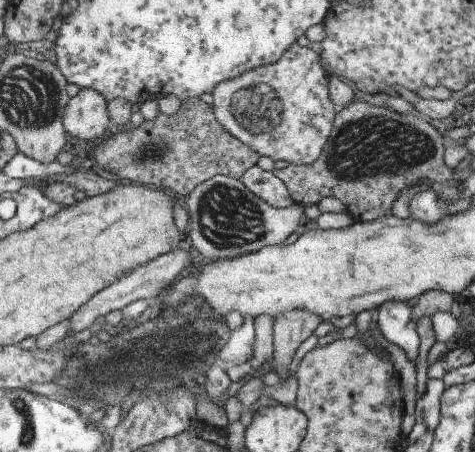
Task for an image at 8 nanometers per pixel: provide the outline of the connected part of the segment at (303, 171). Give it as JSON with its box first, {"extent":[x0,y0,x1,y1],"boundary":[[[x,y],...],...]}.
{"extent":[274,101,459,222],"boundary":[[[363,101],[348,104],[337,112],[335,129],[328,139],[320,157],[309,164],[290,164],[286,168],[274,169],[274,173],[286,183],[294,201],[304,206],[318,205],[320,199],[336,197],[343,200],[348,213],[357,222],[373,222],[384,216],[392,216],[392,205],[400,197],[400,191],[422,179],[434,182],[434,189],[440,190],[443,199],[456,199],[459,178],[444,165],[444,145],[442,134],[421,116],[402,115],[396,111],[370,105]]]}

